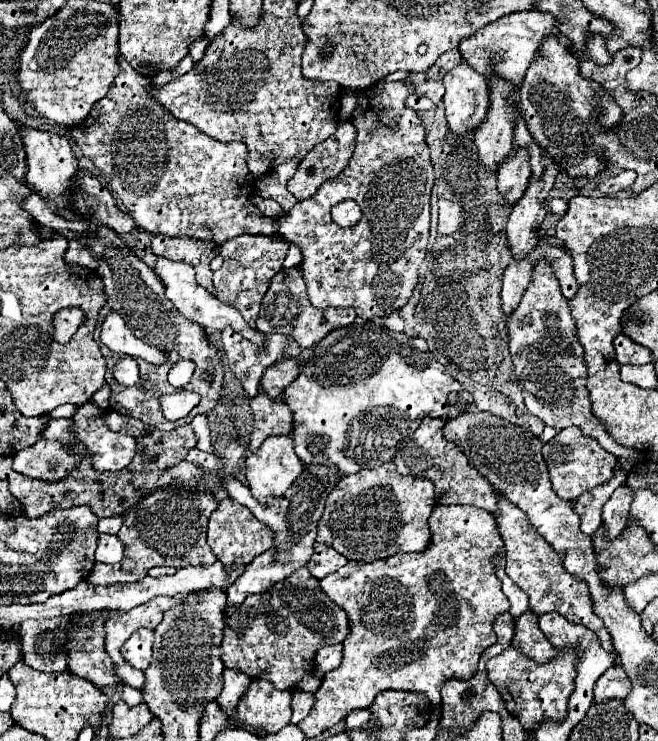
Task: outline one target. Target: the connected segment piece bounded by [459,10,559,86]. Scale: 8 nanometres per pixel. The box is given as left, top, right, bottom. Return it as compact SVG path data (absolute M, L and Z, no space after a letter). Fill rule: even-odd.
M537 10L513 12L513 14L507 14L507 16L499 18L497 22L491 22L489 26L485 26L483 30L479 30L471 38L461 40L459 50L465 56L465 60L479 74L491 76L493 72L497 72L501 78L507 78L515 86L521 86L523 76L525 76L529 64L535 58L539 42L543 40L543 36L549 36L549 34L559 34L559 30L555 28L555 20L553 20L551 14L537 12ZM491 64L499 64L499 66L491 66Z

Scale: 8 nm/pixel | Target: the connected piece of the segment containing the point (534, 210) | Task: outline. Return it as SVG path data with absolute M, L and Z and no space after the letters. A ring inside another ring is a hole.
M541 150L541 154L543 154L543 164L545 164L545 178L531 176L525 194L513 206L507 228L505 228L515 260L525 258L537 244L539 226L545 218L545 200L549 198L549 190L553 188L555 176L559 172L553 166L553 158L549 158L545 150Z

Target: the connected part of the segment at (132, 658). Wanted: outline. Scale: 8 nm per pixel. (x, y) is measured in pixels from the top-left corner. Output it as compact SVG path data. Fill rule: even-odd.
M141 628L127 640L121 648L123 658L137 670L145 670L151 664L151 646L153 646L153 632L149 628Z

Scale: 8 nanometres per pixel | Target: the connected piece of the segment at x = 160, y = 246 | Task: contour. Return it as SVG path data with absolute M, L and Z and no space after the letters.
M155 236L151 244L155 254L169 256L173 260L183 260L191 264L197 272L197 284L205 286L209 292L213 292L213 282L211 282L211 268L209 262L219 256L219 246L213 242L201 242L197 238L169 238L169 236Z

